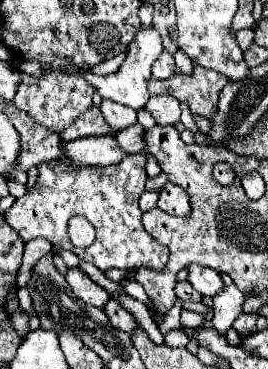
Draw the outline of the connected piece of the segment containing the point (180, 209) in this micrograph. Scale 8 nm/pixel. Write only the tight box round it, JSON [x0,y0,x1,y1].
[159,183,189,215]

